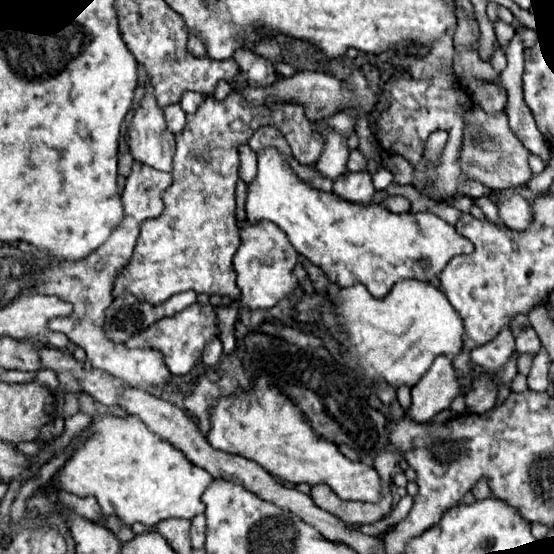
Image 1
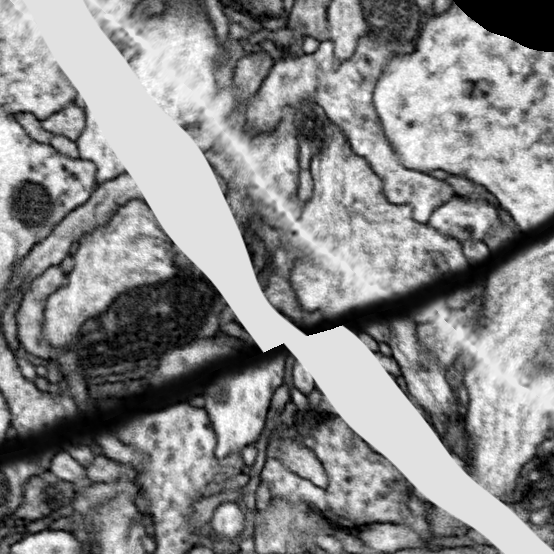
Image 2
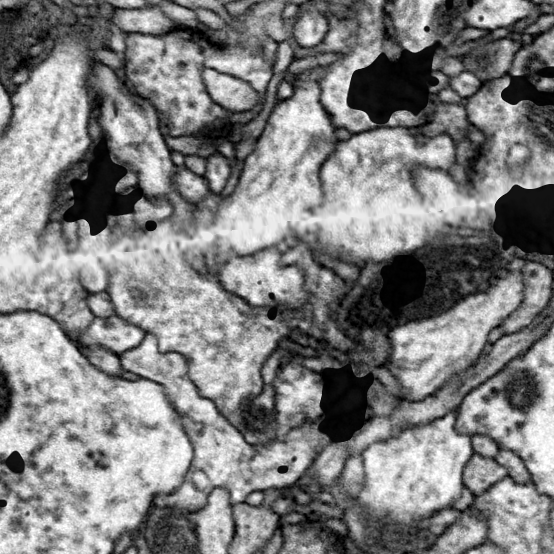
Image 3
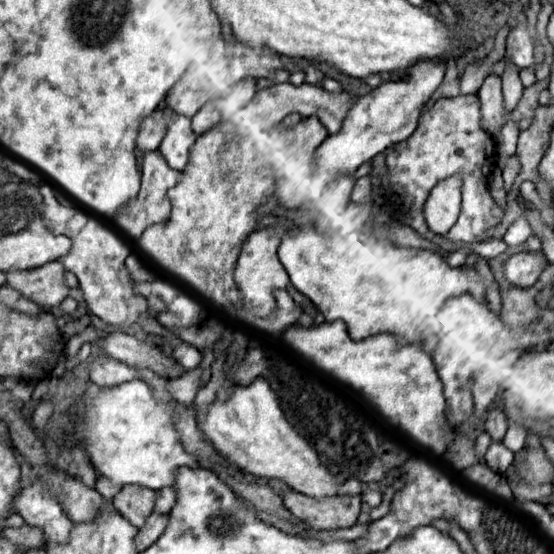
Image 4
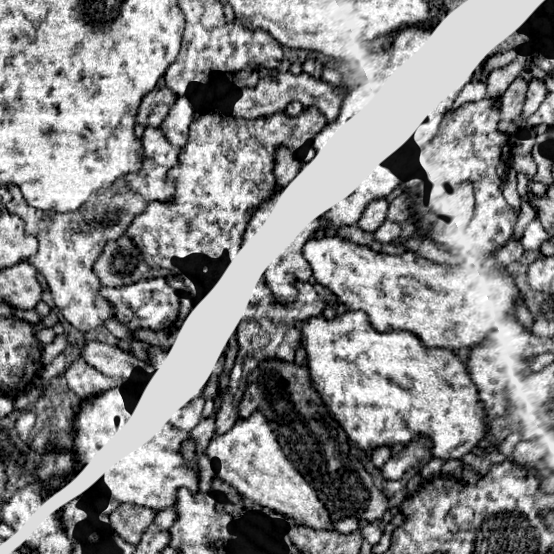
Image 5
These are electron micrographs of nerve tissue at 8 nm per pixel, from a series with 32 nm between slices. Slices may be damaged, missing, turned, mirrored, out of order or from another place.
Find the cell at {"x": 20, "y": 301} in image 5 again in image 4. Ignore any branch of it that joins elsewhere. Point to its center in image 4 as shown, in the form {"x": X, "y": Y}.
{"x": 46, "y": 287}

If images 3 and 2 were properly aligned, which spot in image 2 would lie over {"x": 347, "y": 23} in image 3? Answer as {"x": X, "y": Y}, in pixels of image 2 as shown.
{"x": 192, "y": 529}

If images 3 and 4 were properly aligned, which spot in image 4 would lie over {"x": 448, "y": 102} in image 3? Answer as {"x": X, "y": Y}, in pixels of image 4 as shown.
{"x": 478, "y": 444}

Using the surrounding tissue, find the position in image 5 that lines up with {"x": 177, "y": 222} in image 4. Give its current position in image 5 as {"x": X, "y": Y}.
{"x": 182, "y": 199}

